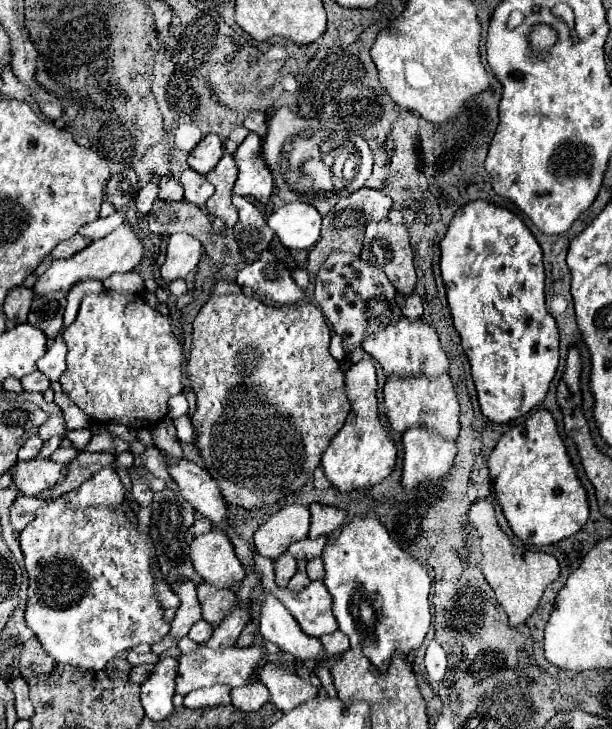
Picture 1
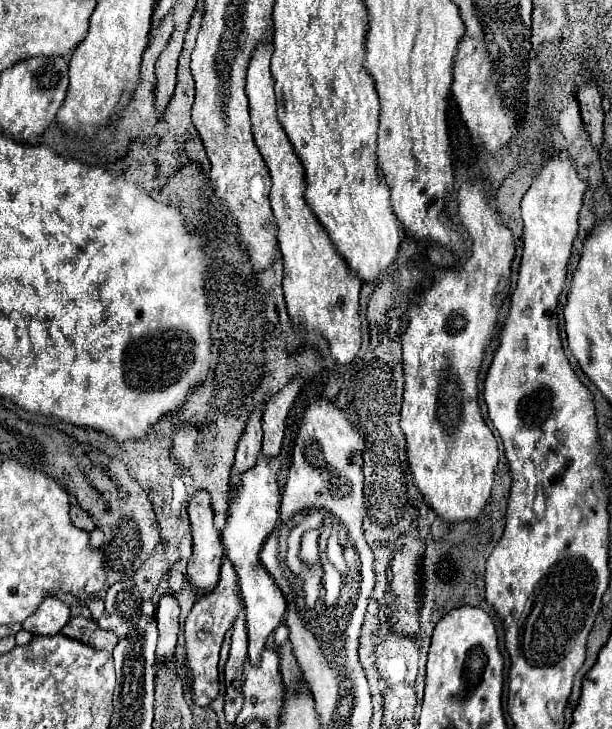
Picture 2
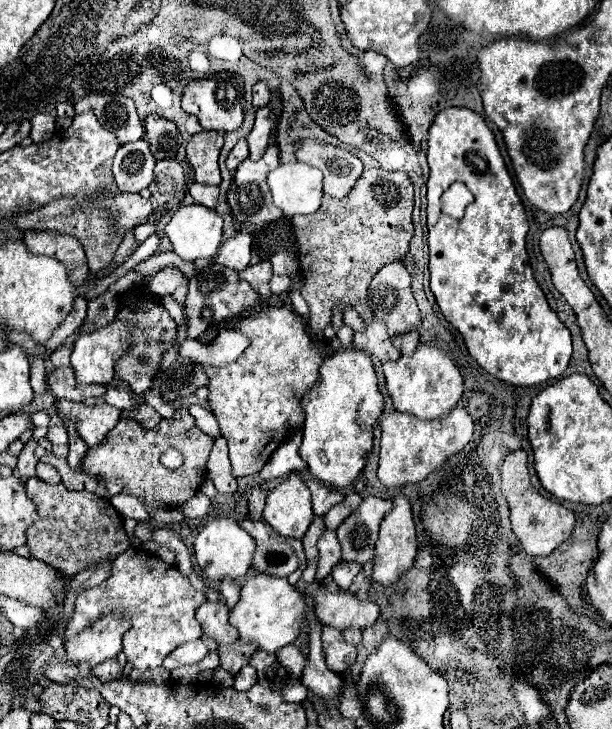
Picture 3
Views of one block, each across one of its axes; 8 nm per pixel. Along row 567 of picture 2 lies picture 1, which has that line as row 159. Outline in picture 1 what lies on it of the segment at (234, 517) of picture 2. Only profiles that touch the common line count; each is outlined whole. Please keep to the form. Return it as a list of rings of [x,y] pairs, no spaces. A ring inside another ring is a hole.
[[[252,132],[234,152],[234,162],[238,166],[234,194],[252,196],[256,202],[268,204],[274,190],[274,178],[262,158],[262,138]]]

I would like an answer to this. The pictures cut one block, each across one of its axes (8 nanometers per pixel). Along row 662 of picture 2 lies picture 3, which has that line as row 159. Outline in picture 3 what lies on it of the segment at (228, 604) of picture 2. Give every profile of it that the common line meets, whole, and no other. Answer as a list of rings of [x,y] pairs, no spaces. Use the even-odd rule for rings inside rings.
[[[202,130],[194,134],[186,146],[188,162],[194,168],[194,178],[200,184],[220,184],[220,170],[218,170],[218,154],[224,142],[222,132]]]

